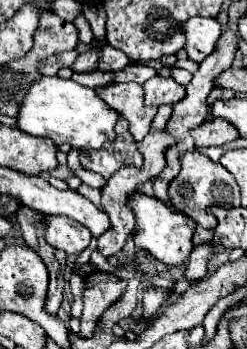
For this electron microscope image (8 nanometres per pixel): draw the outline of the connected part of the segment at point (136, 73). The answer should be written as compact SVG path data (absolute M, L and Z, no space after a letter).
M128 65L122 71L114 71L112 73L112 81L116 83L124 83L124 81L134 81L134 83L146 83L150 77L158 75L156 69L152 67L144 67L144 65Z

